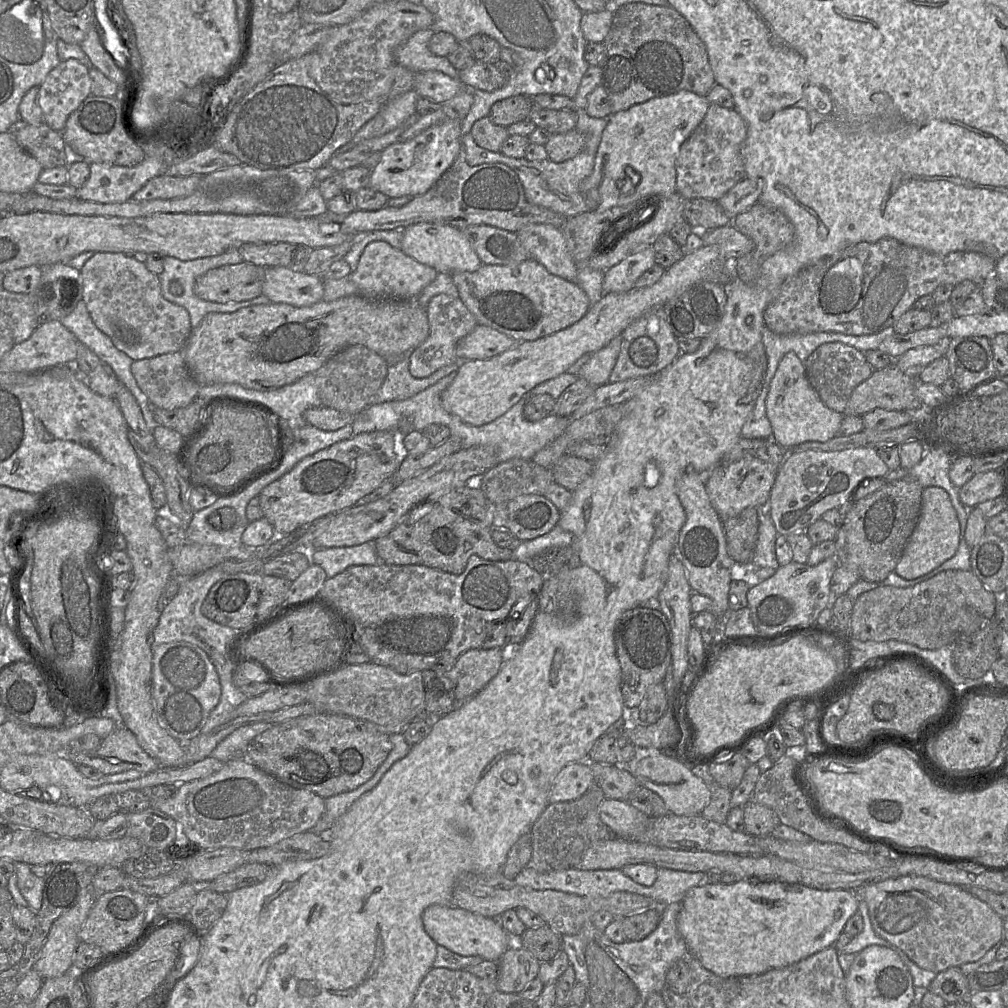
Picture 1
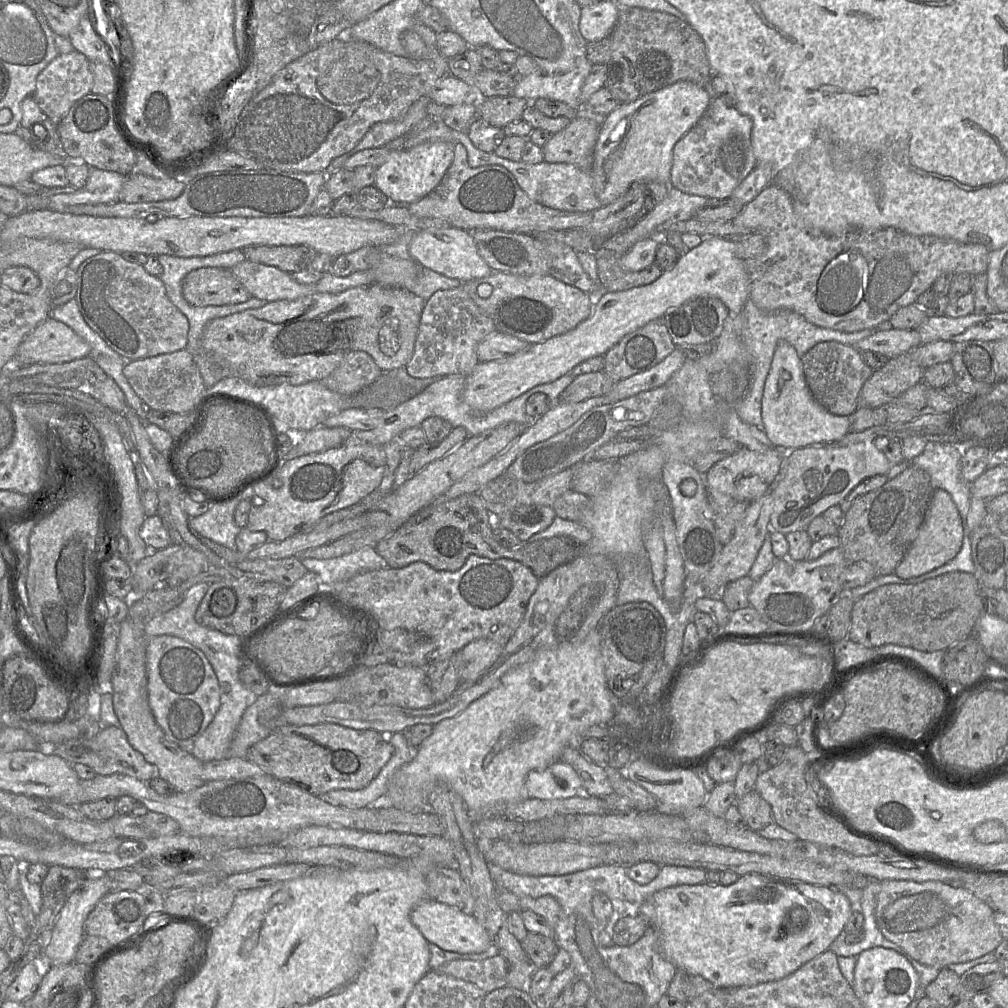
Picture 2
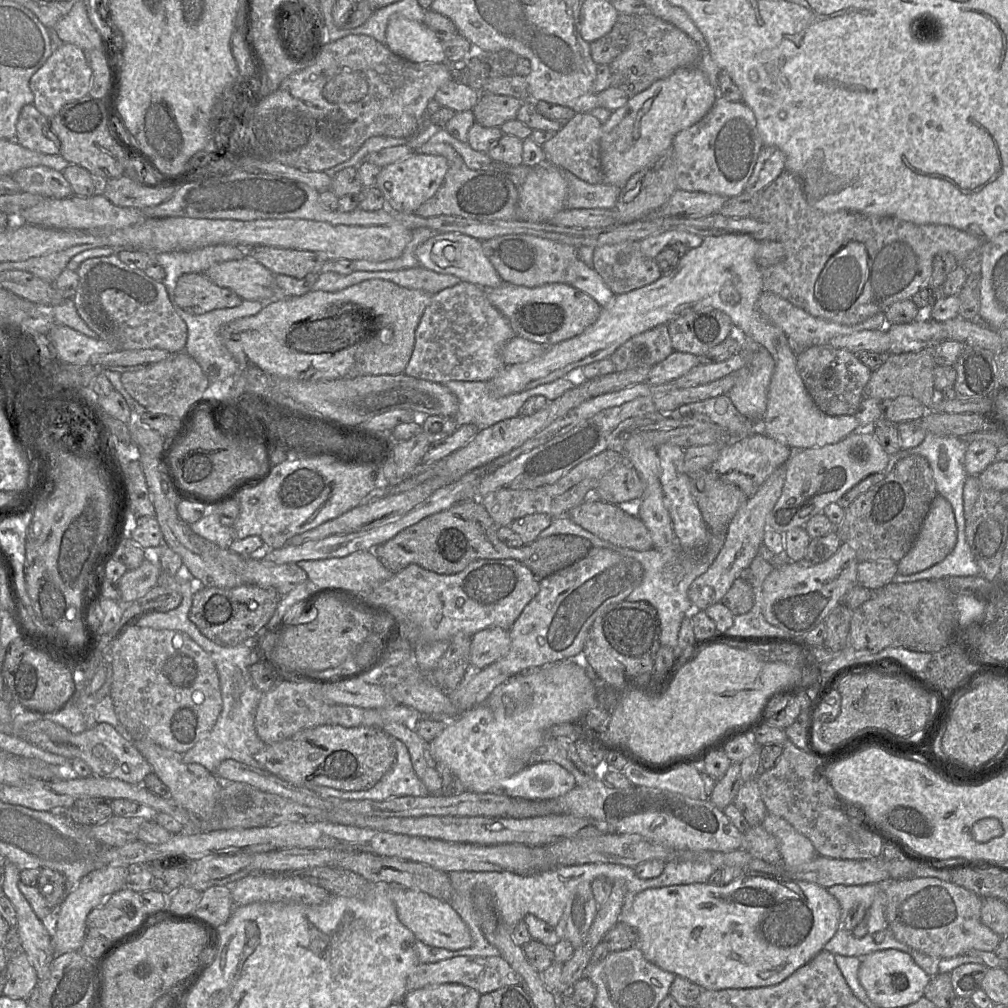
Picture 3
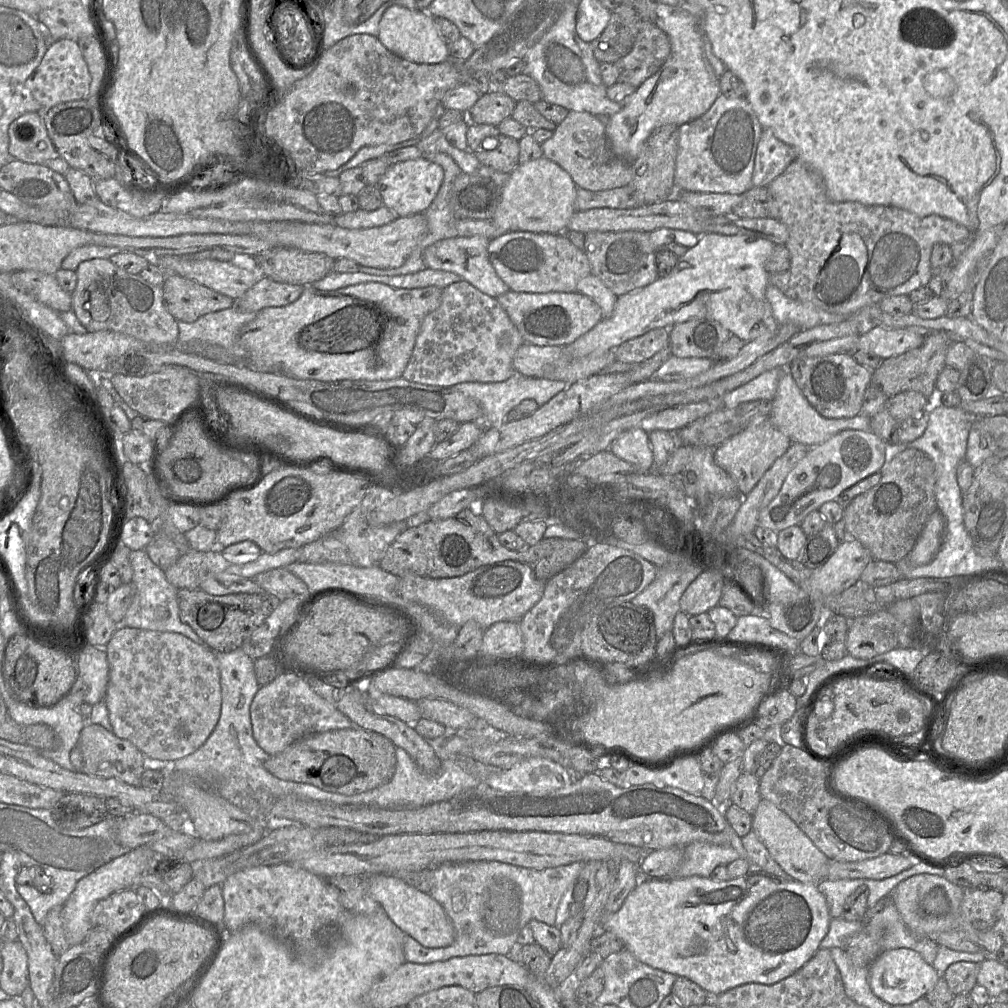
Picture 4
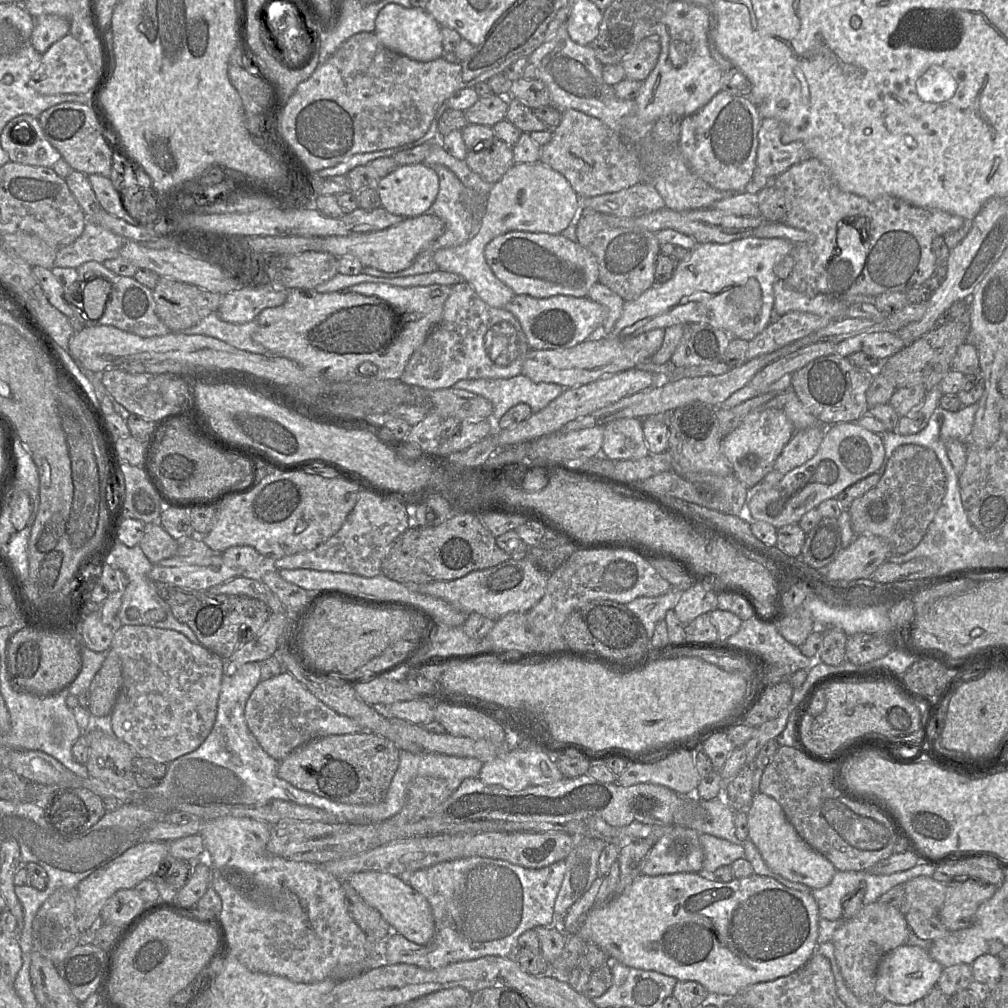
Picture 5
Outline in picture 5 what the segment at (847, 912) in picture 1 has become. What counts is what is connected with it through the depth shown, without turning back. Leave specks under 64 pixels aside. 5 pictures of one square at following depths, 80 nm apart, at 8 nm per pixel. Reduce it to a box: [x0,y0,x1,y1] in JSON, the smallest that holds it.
[560,872,819,1003]

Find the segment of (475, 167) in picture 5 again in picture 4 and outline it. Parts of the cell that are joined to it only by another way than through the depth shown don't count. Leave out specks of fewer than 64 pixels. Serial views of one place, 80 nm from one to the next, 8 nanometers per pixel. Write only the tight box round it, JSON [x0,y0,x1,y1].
[475,136,519,174]

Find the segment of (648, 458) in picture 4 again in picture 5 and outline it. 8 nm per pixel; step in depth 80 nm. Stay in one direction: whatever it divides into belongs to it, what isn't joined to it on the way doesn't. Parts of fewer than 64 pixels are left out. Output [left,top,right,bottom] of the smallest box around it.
[601,418,649,460]

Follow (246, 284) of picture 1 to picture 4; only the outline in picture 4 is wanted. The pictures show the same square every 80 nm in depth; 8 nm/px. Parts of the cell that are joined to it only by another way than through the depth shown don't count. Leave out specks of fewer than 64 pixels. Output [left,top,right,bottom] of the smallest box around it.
[162,274,234,323]

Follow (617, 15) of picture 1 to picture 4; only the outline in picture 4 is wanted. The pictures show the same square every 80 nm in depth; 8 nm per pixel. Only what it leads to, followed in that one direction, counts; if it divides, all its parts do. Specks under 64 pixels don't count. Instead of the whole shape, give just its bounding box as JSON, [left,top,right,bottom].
[614,23,670,88]

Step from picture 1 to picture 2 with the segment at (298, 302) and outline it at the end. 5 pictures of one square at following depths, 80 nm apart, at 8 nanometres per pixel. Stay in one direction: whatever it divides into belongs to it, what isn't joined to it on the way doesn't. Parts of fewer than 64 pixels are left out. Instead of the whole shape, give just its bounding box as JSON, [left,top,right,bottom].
[231,259,316,302]

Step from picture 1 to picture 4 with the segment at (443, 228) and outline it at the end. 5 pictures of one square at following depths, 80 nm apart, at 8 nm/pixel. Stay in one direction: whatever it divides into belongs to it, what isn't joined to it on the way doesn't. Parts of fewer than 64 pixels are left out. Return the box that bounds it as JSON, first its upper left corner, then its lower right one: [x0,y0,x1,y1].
[423,236,510,298]

